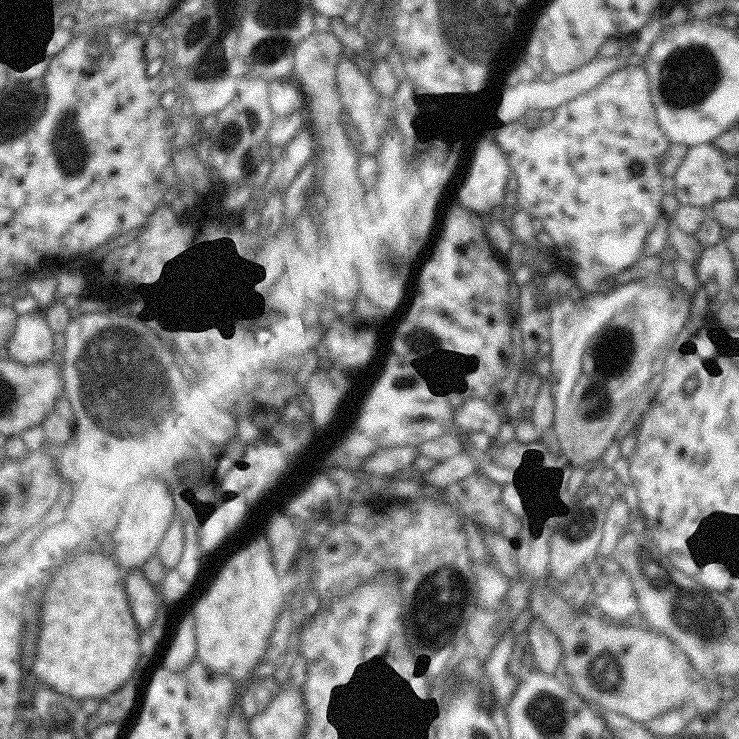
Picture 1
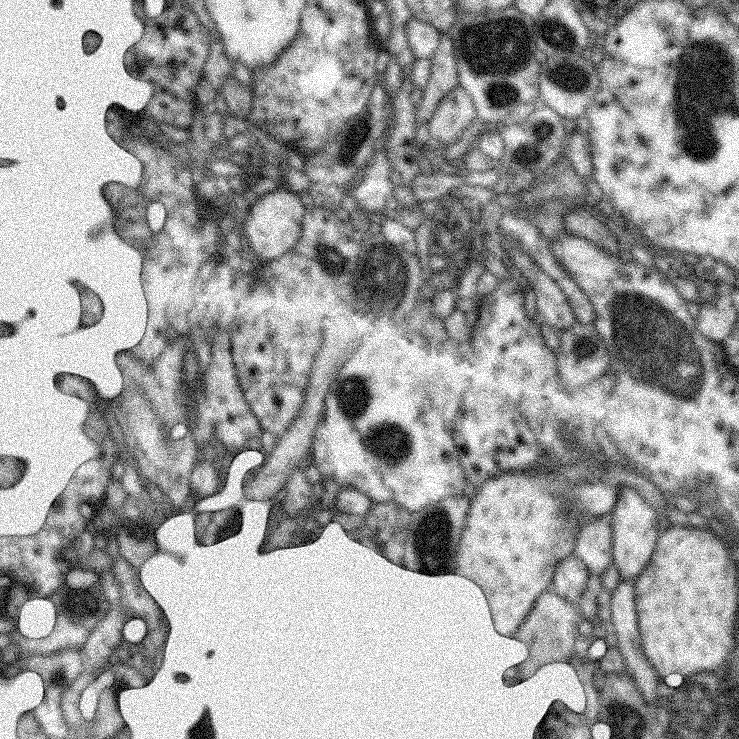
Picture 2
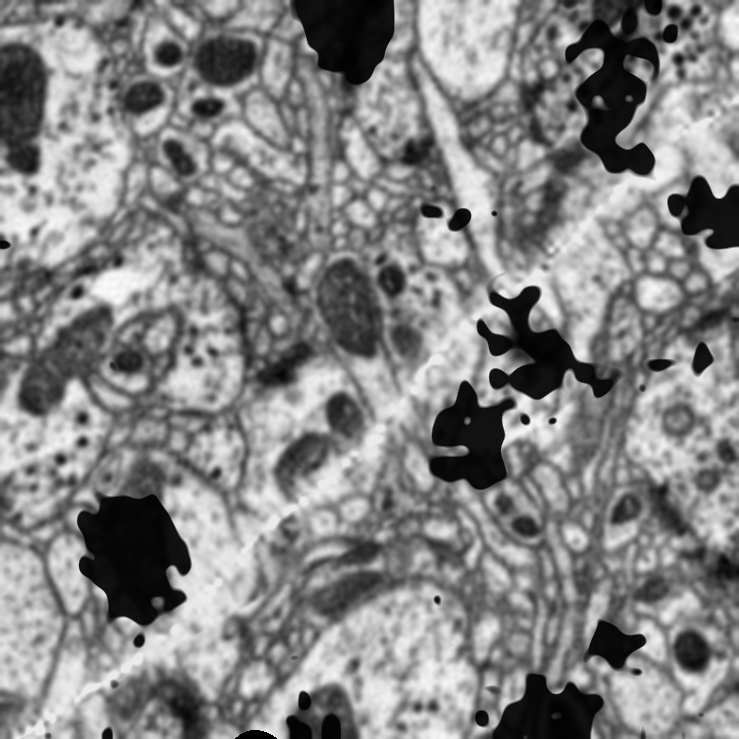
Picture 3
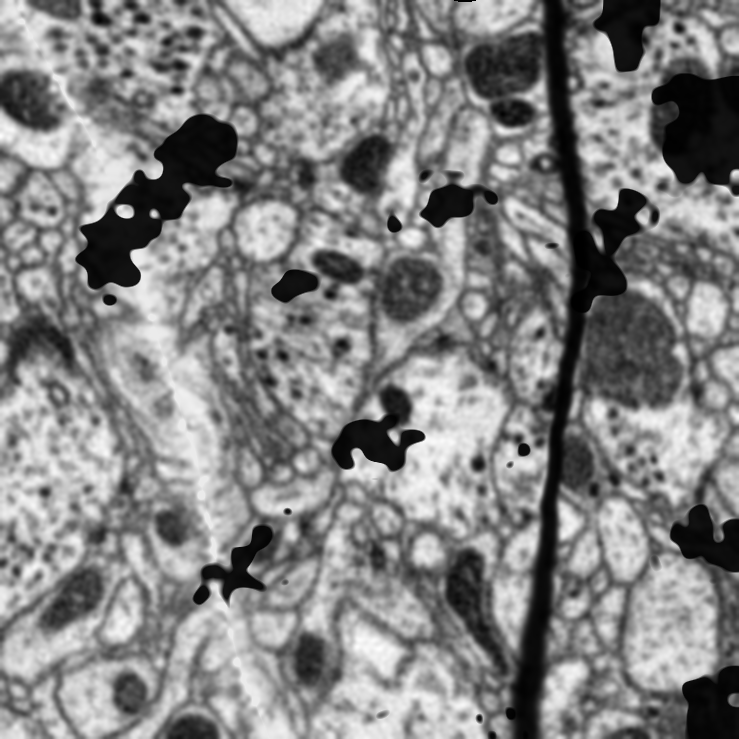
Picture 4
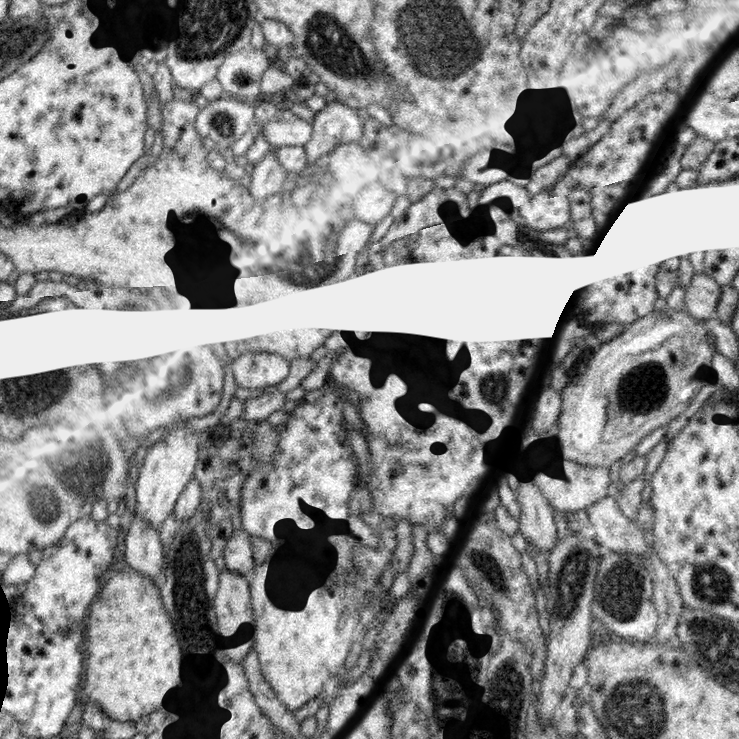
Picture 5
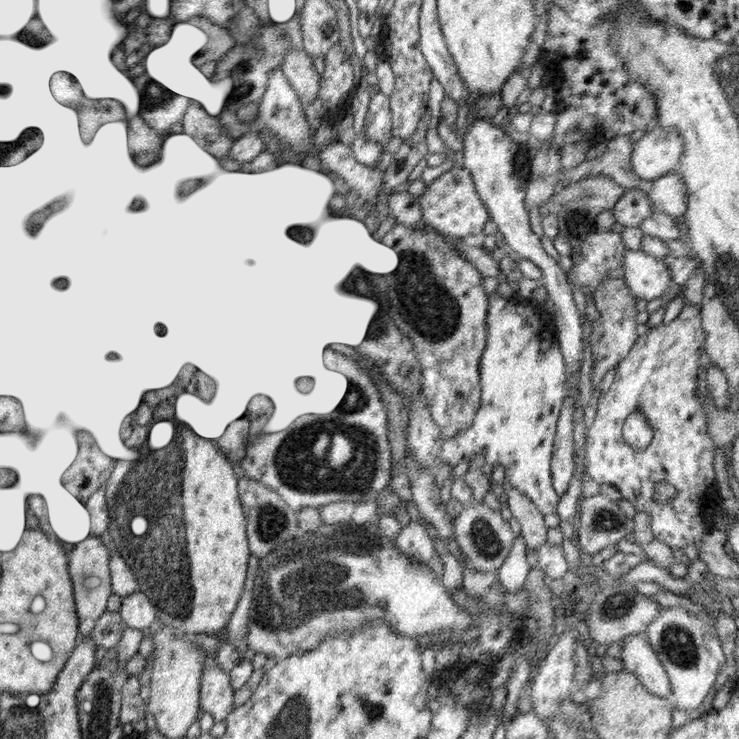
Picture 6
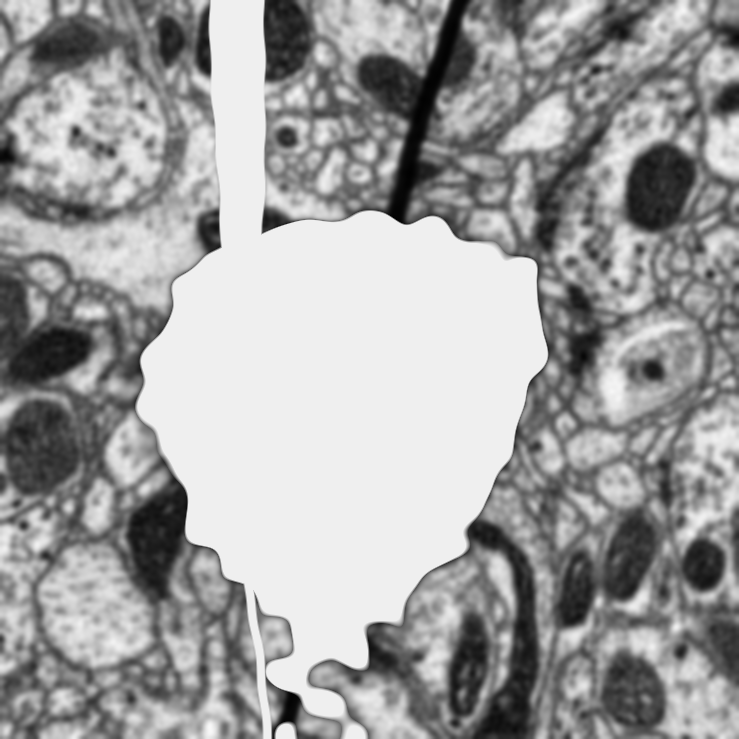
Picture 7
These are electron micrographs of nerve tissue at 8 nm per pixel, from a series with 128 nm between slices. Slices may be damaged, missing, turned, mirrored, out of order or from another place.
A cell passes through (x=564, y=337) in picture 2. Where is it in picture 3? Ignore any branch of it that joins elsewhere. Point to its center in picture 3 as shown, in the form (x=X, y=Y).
(x=130, y=368)

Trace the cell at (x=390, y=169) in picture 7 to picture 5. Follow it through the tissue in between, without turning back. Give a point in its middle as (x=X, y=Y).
(x=337, y=122)

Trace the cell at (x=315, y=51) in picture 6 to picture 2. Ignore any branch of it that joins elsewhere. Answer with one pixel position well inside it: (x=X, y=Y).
(x=442, y=78)

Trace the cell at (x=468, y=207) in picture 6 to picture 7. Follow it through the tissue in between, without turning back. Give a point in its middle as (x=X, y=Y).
(x=489, y=232)

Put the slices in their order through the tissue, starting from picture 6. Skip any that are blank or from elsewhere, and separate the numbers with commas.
6, 3, 2, 4, 1, 5, 7

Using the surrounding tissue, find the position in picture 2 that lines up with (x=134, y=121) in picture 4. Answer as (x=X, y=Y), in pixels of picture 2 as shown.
(x=142, y=121)

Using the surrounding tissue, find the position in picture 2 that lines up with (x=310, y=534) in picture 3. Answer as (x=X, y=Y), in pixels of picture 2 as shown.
(x=411, y=531)

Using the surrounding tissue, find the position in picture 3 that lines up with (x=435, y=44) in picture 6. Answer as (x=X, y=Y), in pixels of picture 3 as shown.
(x=413, y=72)

